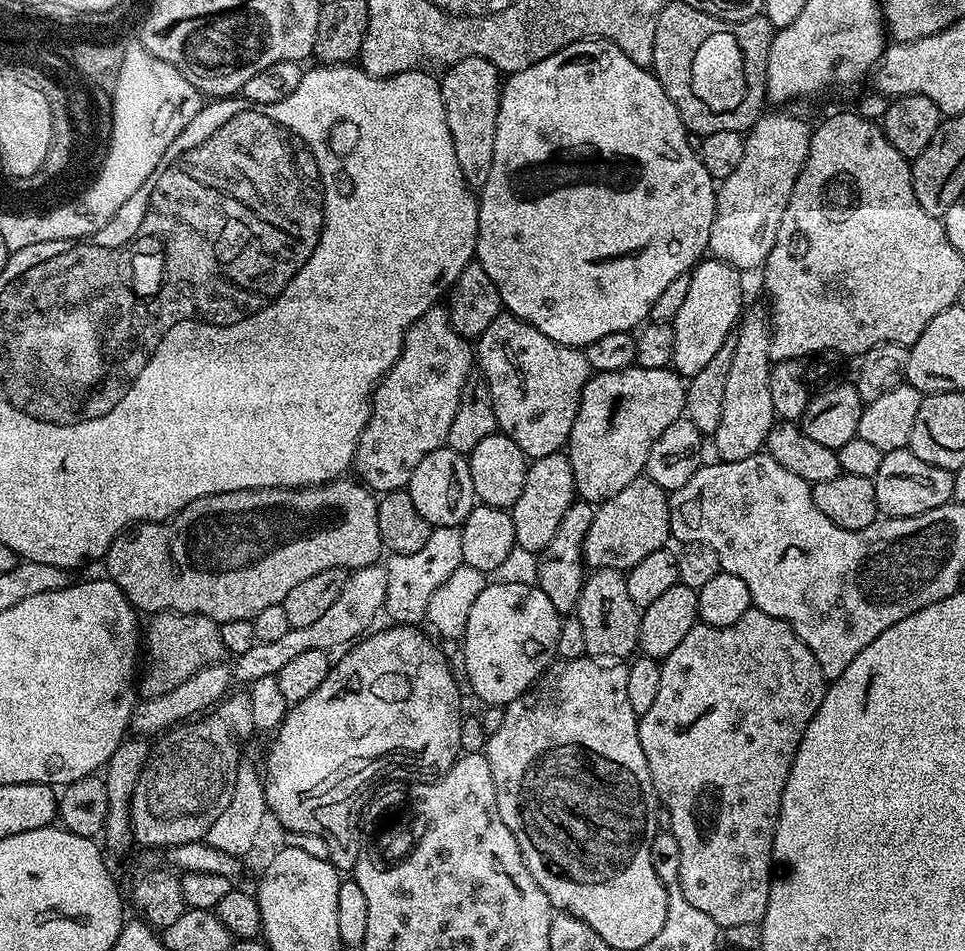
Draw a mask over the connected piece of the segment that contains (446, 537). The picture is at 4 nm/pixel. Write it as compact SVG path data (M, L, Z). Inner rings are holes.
M442 527L435 528L432 531L430 538L426 540L421 550L415 554L408 555L391 555L385 561L385 568L387 570L387 584L386 584L386 602L384 603L385 617L389 617L389 621L395 624L404 625L419 625L425 621L428 614L430 597L434 594L434 590L446 582L447 578L463 563L462 558L462 538L459 529Z

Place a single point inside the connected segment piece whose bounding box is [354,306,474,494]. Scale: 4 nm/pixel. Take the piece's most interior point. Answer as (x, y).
(412, 407)

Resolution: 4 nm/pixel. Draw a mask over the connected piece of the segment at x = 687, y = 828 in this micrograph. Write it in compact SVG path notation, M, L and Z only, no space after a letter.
M750 607L734 626L710 626L697 623L678 642L675 650L660 661L662 679L658 685L658 694L654 697L654 706L646 710L644 716L639 717L638 738L642 746L642 754L646 754L646 766L650 766L650 778L654 782L657 801L670 810L673 823L672 833L678 838L678 846L682 850L682 866L680 867L680 885L682 894L690 906L702 910L706 918L716 924L717 929L727 930L734 926L760 924L766 914L766 906L770 898L770 890L774 879L774 834L776 823L780 817L782 806L782 790L786 790L786 778L790 778L790 766L794 766L794 758L798 754L798 746L802 742L802 734L806 734L806 726L810 726L810 718L822 706L826 681L822 674L822 666L818 666L818 658L810 654L810 646L794 634L794 630L784 620L774 618L763 612L761 608Z

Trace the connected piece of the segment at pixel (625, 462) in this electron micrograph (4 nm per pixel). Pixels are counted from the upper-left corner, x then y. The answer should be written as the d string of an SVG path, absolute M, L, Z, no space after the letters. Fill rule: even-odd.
M633 366L626 370L597 372L589 375L582 390L578 414L570 430L566 445L566 455L572 463L572 473L576 479L579 499L603 502L614 498L618 490L626 490L630 482L638 479L648 467L650 446L658 442L658 437L676 420L684 416L685 381L679 372L671 367L642 368Z

